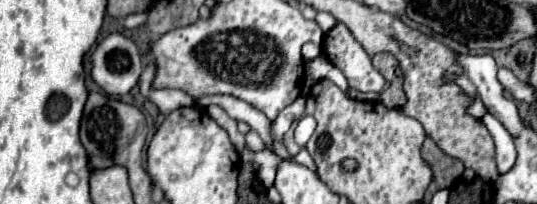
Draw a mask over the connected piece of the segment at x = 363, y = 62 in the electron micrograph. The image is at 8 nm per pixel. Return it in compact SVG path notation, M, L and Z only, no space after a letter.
M337 24L323 38L323 50L331 64L335 64L347 78L349 86L361 92L381 92L385 78L373 68L371 56L361 48L345 24Z

